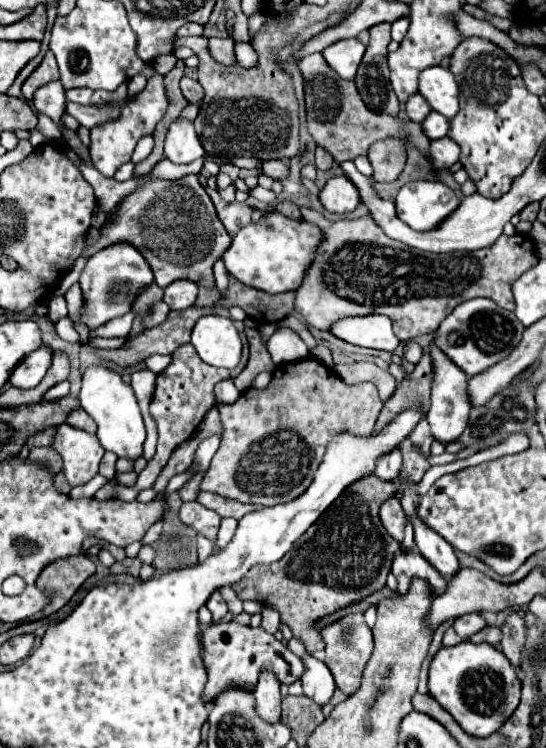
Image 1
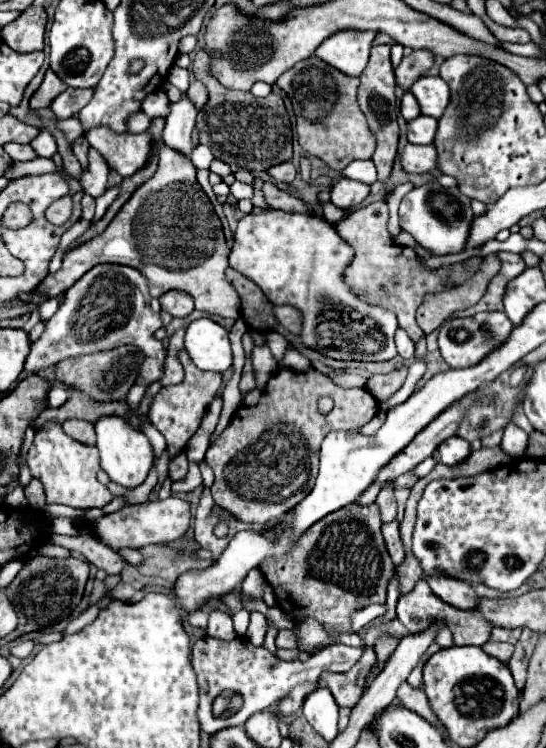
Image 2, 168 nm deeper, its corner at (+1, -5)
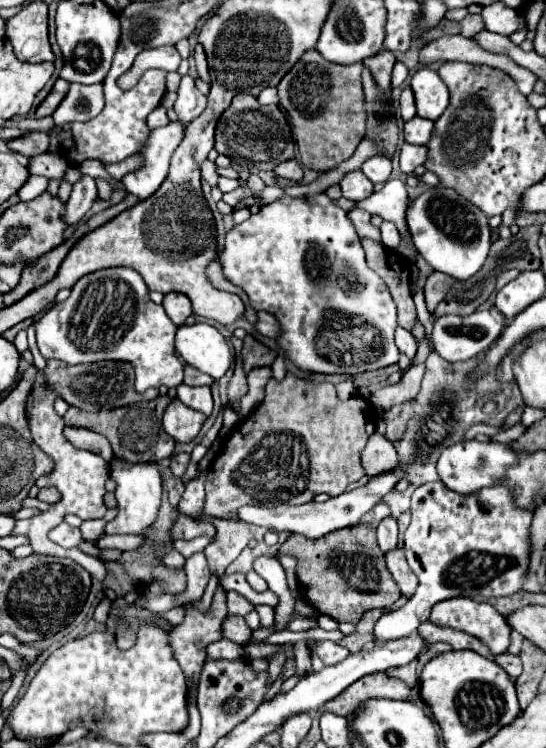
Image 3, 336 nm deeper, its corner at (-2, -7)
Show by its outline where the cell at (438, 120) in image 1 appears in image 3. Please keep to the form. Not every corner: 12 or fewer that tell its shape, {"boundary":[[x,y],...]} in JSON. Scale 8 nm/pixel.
{"boundary":[[412,117],[404,123],[404,139],[414,145],[430,141],[432,121]]}

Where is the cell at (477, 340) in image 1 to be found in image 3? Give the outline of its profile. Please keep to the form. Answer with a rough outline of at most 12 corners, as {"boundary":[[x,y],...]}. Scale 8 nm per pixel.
{"boundary":[[496,307],[442,315],[432,347],[450,363],[492,345],[506,327]]}

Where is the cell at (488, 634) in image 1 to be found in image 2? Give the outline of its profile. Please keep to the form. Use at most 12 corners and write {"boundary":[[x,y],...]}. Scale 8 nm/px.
{"boundary":[[495,643],[483,645],[483,651],[507,663],[513,655],[511,643]]}

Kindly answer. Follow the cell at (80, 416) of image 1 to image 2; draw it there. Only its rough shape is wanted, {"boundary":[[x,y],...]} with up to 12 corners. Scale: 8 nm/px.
{"boundary":[[71,419],[63,431],[73,439],[95,445],[95,429],[89,421]]}

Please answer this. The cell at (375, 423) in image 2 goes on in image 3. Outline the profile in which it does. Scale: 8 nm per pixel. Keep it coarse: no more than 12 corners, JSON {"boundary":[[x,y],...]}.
{"boundary":[[374,433],[364,447],[368,477],[394,471],[394,445]]}

